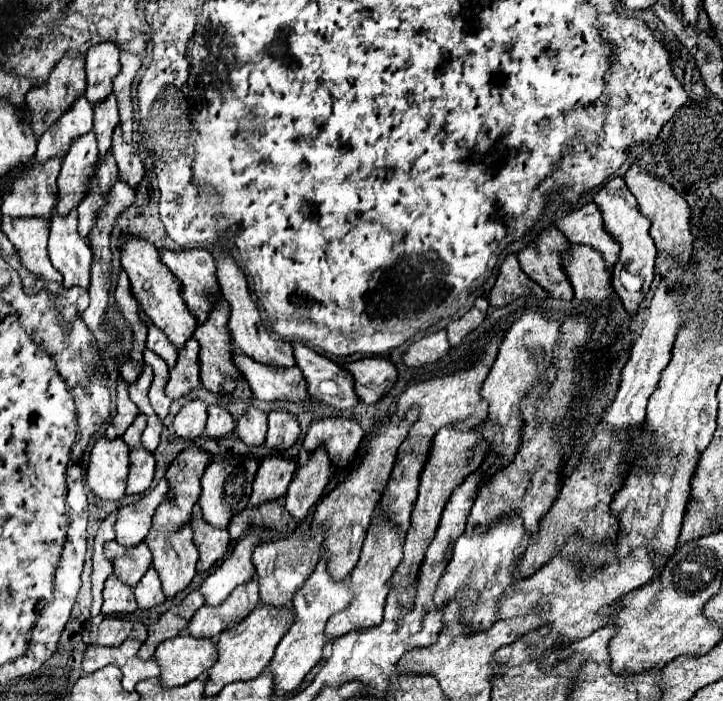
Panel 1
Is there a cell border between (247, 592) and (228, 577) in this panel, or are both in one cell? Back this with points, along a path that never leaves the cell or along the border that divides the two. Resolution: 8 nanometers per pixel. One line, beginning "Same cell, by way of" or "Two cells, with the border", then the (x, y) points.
Two cells, with the border (206, 604), (220, 605), (236, 587), (239, 587), (242, 583), (247, 583), (255, 574)

